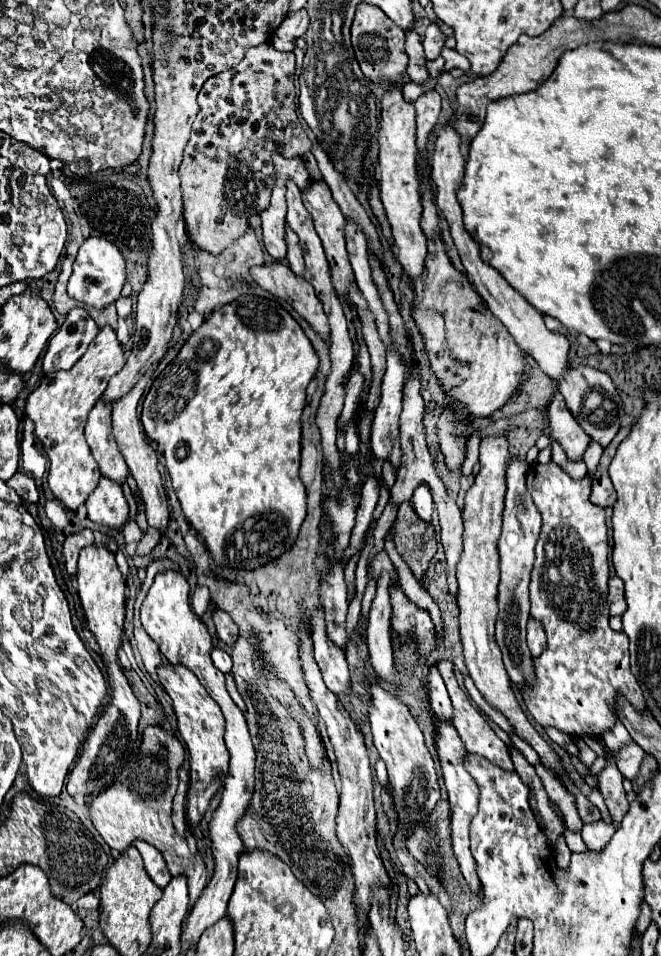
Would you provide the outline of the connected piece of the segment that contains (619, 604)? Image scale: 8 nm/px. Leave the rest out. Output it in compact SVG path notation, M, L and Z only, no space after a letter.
M611 577L609 579L609 595L607 595L607 603L609 603L609 613L611 615L621 615L625 611L625 595L623 595L623 581L619 581L619 577Z

